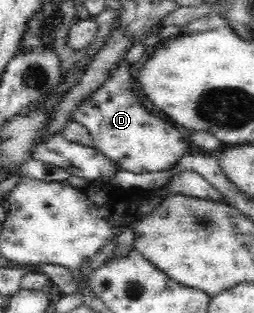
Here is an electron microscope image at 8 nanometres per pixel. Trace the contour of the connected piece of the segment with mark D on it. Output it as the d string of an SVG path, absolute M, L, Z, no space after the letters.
M122 62L112 70L102 86L73 112L73 120L87 128L93 138L92 146L104 156L115 160L120 169L134 174L170 170L187 154L187 143L174 125L148 112L148 109L140 104L135 90L131 87L130 70L128 62Z

